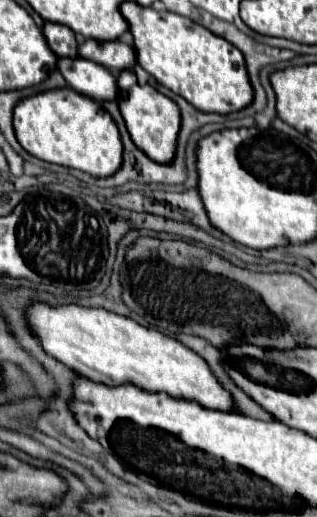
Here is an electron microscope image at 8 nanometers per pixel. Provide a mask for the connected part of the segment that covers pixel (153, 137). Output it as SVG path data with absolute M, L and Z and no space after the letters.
M122 71L118 75L118 87L120 87L118 105L120 105L128 133L132 135L132 141L136 143L136 147L140 147L156 163L172 163L174 153L176 153L176 145L178 145L180 123L182 123L180 107L172 99L168 99L166 95L158 93L148 83L140 85L132 71Z

